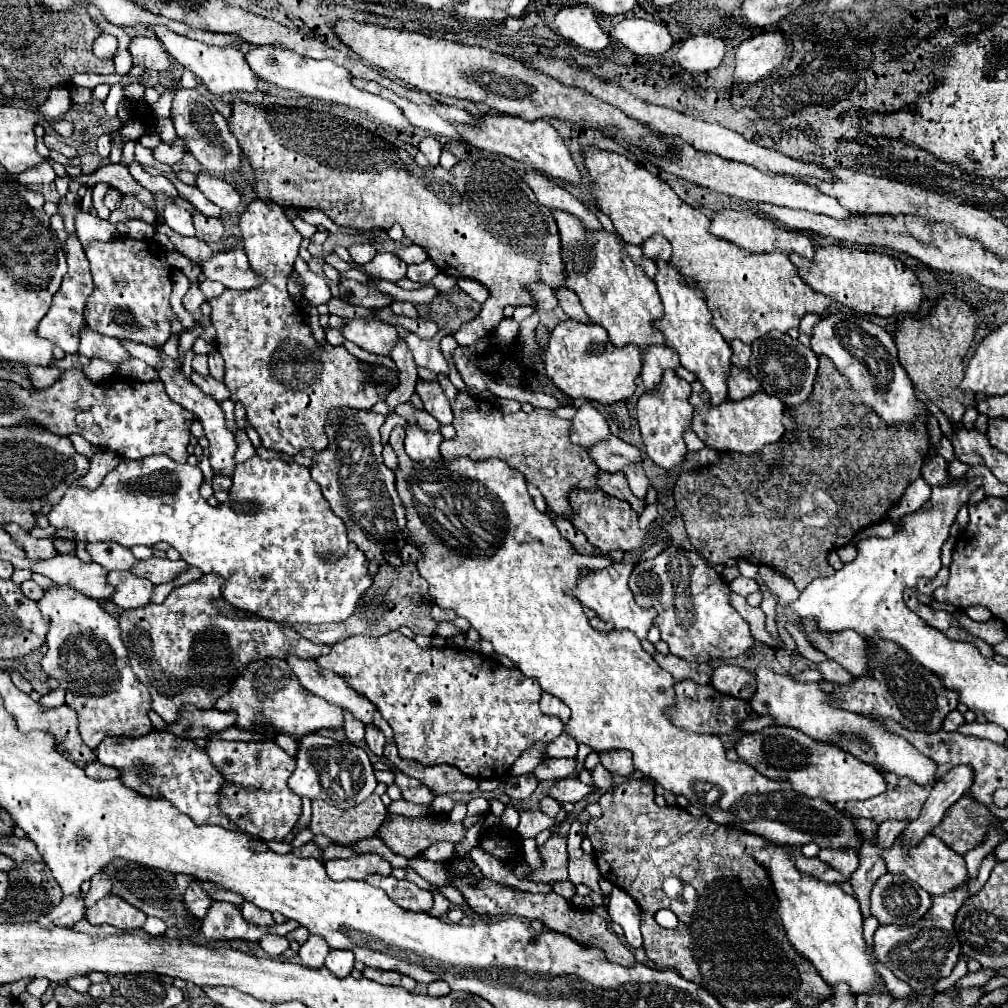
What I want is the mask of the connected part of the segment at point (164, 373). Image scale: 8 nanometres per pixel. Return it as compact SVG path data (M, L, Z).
M156 346L160 358L162 358L162 364L156 366L156 372L158 372L158 378L164 382L166 386L166 394L170 396L172 402L184 406L186 410L190 410L194 416L198 416L198 420L202 422L204 426L204 432L206 432L206 438L210 442L210 464L212 464L212 470L216 474L222 474L222 476L232 476L234 472L234 452L236 452L236 442L234 442L234 436L232 432L226 428L226 418L224 418L224 412L220 408L220 404L216 400L212 400L210 396L206 396L196 384L192 384L190 380L184 378L182 370L176 366L176 362L164 354L162 346Z

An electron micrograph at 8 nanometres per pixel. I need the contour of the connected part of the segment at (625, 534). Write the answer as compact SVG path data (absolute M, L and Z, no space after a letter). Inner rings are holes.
M572 490L568 494L568 502L572 508L572 516L568 518L574 528L582 530L592 546L596 546L602 554L608 554L612 550L638 550L648 536L658 534L658 526L650 530L640 530L638 528L638 514L632 510L632 506L624 500L618 500L610 494L604 494L602 490Z

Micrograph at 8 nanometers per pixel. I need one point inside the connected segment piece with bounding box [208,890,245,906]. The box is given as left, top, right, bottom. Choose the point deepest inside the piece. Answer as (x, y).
(226, 896)

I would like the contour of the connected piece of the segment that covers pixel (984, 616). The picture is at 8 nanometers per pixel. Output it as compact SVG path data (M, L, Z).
M968 606L964 612L966 612L968 618L972 618L972 620L976 620L976 622L986 622L986 620L992 618L990 610L984 608L984 606Z

